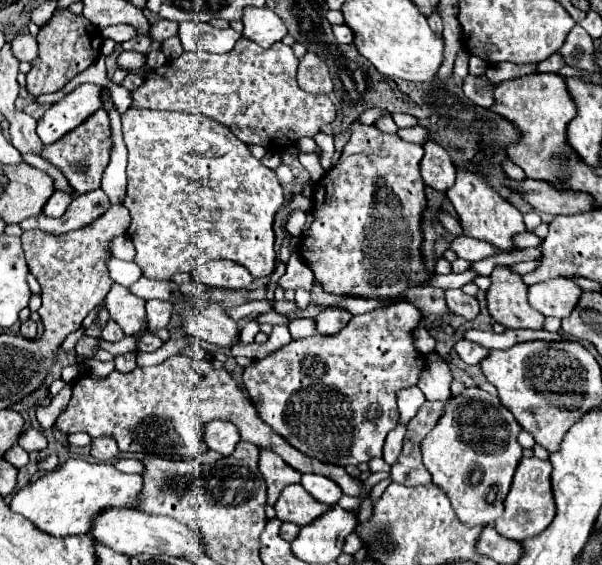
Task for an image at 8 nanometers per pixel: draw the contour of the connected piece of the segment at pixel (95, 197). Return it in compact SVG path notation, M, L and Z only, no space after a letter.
M97 189L84 193L84 195L78 195L68 211L60 217L60 219L50 219L46 215L36 215L36 217L28 217L20 223L20 227L24 231L30 231L30 229L42 229L46 233L54 233L54 235L62 235L62 233L68 233L68 231L74 231L78 227L84 227L84 225L90 225L90 221L98 219L110 208L110 201L108 196L102 191Z

